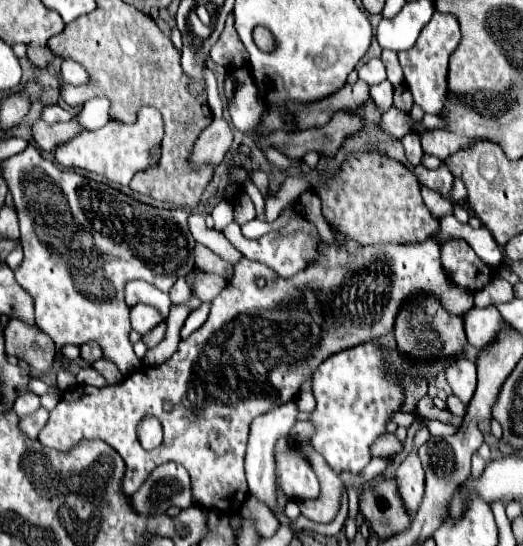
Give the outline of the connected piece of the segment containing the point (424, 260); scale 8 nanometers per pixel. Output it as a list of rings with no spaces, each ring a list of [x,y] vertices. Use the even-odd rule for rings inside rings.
[[[293,213],[289,223],[281,227],[277,233],[279,235],[307,233],[307,235],[317,237],[319,259],[307,265],[307,269],[303,269],[299,275],[281,279],[267,265],[241,257],[233,265],[233,275],[227,281],[227,287],[213,299],[213,309],[207,323],[199,327],[193,335],[183,339],[179,343],[179,349],[165,363],[145,365],[139,371],[125,377],[121,383],[109,385],[103,389],[97,389],[91,385],[75,385],[73,389],[65,391],[57,407],[51,411],[47,425],[41,429],[39,441],[59,451],[67,451],[69,447],[79,443],[79,439],[101,439],[109,443],[111,447],[117,447],[117,453],[123,457],[127,465],[127,473],[123,479],[123,491],[127,495],[133,495],[135,489],[139,489],[145,483],[145,479],[151,475],[155,467],[169,461],[179,463],[187,469],[191,477],[193,497],[199,505],[203,505],[205,509],[223,509],[223,513],[227,515],[239,513],[241,505],[249,497],[245,471],[243,471],[243,459],[245,459],[249,425],[257,415],[263,415],[271,411],[273,407],[291,401],[301,389],[305,375],[311,375],[327,357],[339,351],[351,349],[355,345],[367,343],[367,341],[377,341],[379,337],[391,333],[401,305],[411,297],[431,295],[451,315],[465,313],[467,309],[471,309],[473,293],[459,289],[459,285],[451,283],[451,279],[441,267],[439,249],[443,243],[451,239],[467,241],[471,249],[495,270],[503,261],[499,245],[495,243],[493,235],[487,229],[471,229],[469,225],[461,225],[453,215],[441,217],[439,231],[431,235],[429,239],[421,243],[407,243],[407,245],[397,245],[397,243],[359,245],[355,239],[345,235],[335,225],[331,225],[331,229],[341,237],[341,245],[323,241],[321,235],[317,233],[317,227],[309,219],[305,219],[299,213]],[[259,275],[267,279],[267,285],[263,289],[255,285],[255,277]],[[223,371],[229,371],[229,377],[225,377]],[[165,399],[171,399],[171,403],[175,405],[171,413],[163,411]],[[149,415],[157,417],[163,423],[163,431],[165,431],[165,439],[161,447],[155,451],[145,451],[135,435],[137,423]],[[211,437],[221,437],[223,449],[213,445]]]

